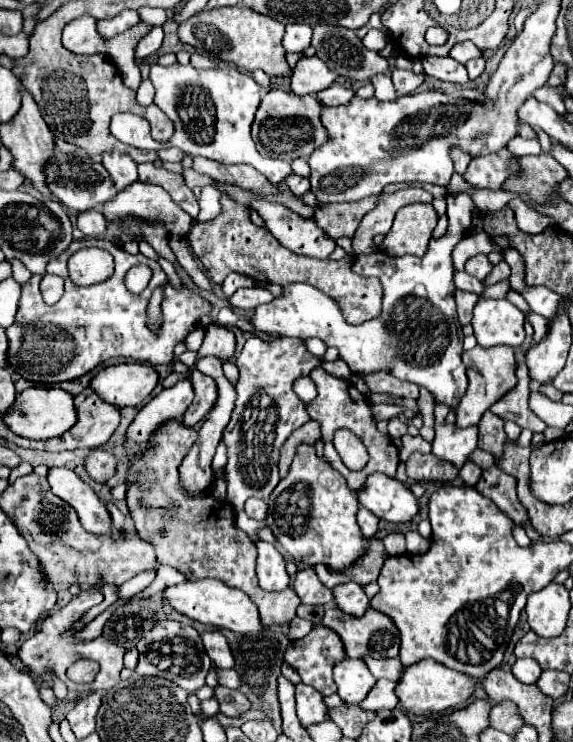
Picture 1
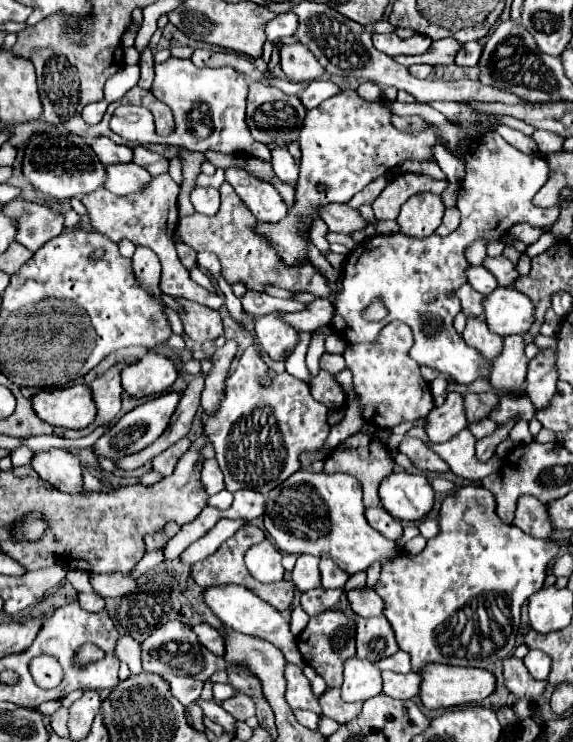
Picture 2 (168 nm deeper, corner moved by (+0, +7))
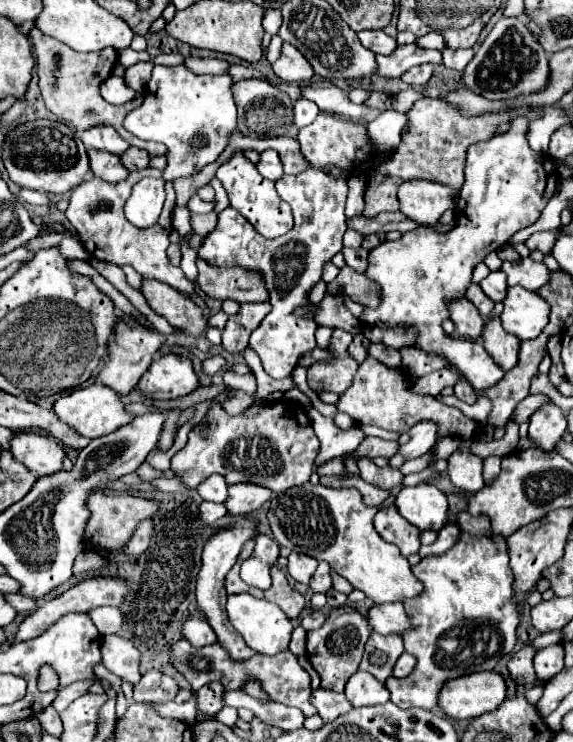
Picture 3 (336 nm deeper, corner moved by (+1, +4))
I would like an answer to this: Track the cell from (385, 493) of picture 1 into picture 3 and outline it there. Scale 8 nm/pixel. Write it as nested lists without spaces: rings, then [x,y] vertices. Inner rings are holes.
[[[432,483],[402,487],[394,505],[398,513],[418,529],[438,531],[448,521],[446,495]]]

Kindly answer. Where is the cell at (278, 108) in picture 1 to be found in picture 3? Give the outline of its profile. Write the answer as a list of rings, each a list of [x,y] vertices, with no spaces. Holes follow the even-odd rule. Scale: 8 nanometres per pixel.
[[[260,79],[238,81],[236,87],[232,87],[232,93],[236,95],[238,131],[242,135],[250,135],[256,139],[282,137],[294,125],[294,109],[292,109],[290,97],[286,93],[278,91],[276,87],[272,87],[268,81],[260,81]]]

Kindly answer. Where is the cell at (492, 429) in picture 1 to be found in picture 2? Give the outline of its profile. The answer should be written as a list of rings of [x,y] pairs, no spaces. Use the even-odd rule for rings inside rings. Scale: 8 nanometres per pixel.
[[[487,392],[487,394],[465,394],[465,414],[469,422],[477,422],[485,418],[495,406],[499,396]]]

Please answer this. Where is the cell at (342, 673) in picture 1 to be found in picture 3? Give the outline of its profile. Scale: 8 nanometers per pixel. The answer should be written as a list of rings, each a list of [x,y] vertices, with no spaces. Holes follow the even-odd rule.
[[[356,671],[352,679],[348,679],[344,695],[352,707],[378,705],[390,699],[388,689],[374,675],[368,675],[366,671]]]

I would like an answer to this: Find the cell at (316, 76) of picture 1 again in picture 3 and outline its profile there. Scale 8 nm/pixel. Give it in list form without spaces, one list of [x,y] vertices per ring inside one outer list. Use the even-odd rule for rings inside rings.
[[[290,43],[282,45],[282,55],[276,63],[272,63],[272,69],[282,81],[288,83],[308,83],[314,77],[308,59],[304,59],[304,55],[300,55],[300,51],[296,51]]]

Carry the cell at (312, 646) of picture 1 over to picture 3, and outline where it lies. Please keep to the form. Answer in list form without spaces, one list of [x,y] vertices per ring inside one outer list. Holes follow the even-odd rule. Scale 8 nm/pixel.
[[[338,607],[332,609],[332,613],[326,617],[324,625],[308,631],[306,635],[306,653],[308,653],[308,661],[312,663],[312,667],[318,671],[324,689],[332,689],[342,693],[344,691],[344,683],[348,681],[348,677],[352,673],[358,671],[358,663],[364,651],[364,643],[370,635],[372,627],[366,621],[366,615],[358,613],[352,607]]]

